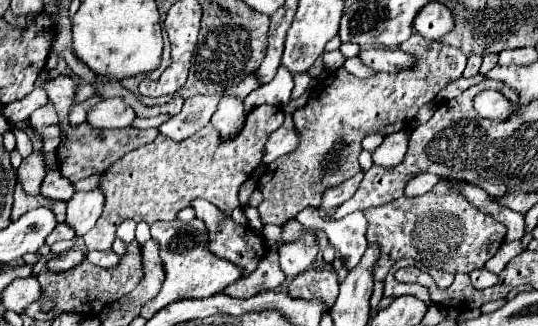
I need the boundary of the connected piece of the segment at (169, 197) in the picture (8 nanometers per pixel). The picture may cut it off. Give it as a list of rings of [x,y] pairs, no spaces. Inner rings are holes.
[[[259,105],[249,111],[243,129],[233,139],[221,139],[215,129],[207,125],[185,141],[171,141],[159,135],[153,143],[129,151],[103,173],[101,191],[105,193],[105,207],[97,225],[83,235],[87,251],[109,251],[115,241],[115,231],[125,219],[133,219],[137,223],[145,221],[149,225],[159,219],[171,221],[177,217],[177,211],[189,207],[197,197],[211,201],[223,213],[231,213],[239,205],[239,187],[261,163],[265,141],[281,123],[281,107]]]

